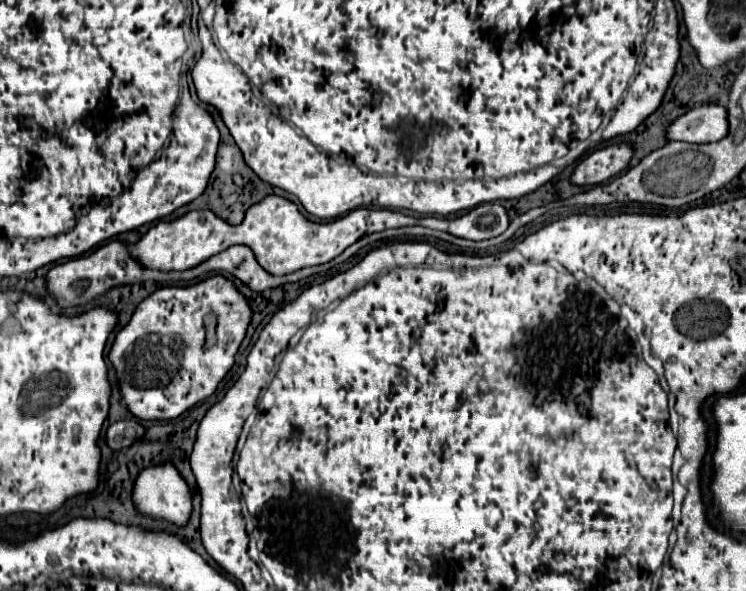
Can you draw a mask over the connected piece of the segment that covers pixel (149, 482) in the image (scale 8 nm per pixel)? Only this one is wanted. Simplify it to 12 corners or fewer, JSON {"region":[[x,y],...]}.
{"region":[[172,464],[144,468],[134,484],[142,514],[184,526],[190,488]]}

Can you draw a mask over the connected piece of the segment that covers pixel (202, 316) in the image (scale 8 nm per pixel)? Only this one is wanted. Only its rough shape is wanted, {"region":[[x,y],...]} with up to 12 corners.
{"region":[[212,276],[116,334],[120,402],[174,420],[228,374],[252,318]]}

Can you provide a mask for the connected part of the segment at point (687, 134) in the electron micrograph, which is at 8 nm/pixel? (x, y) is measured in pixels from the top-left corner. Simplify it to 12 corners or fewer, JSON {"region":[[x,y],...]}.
{"region":[[704,104],[666,128],[668,142],[708,144],[728,134],[724,106]]}

